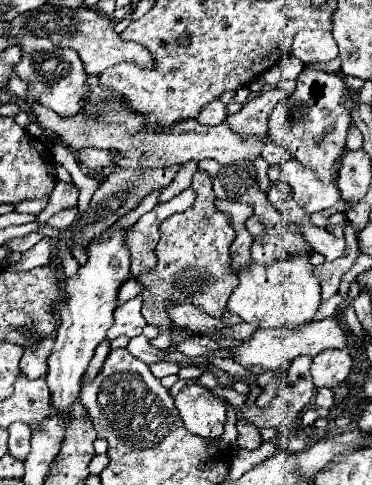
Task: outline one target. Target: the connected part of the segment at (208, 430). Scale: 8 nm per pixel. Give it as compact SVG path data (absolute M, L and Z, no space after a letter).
M199 384L185 386L175 398L175 408L181 414L185 428L205 438L219 438L223 434L227 406L229 402L225 398L215 396L209 388Z

